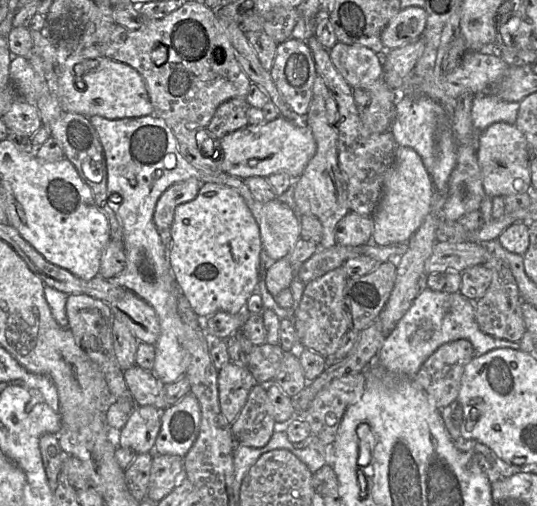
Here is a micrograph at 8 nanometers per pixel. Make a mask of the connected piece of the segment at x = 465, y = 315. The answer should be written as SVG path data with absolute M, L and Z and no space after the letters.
M424 288L392 332L385 337L375 363L390 373L413 378L422 364L441 345L459 339L471 342L474 357L498 348L519 349L519 342L498 339L482 332L475 319L474 301L460 292L450 294Z

